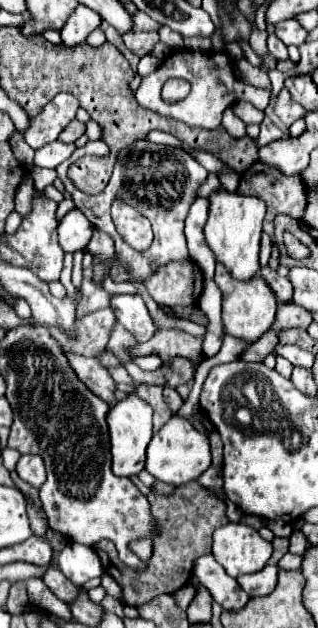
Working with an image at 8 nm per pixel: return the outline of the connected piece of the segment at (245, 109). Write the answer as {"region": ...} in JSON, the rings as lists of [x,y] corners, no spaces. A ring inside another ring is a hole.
{"region":[[[238,101],[232,109],[234,109],[234,113],[236,113],[246,125],[250,125],[250,123],[260,123],[260,121],[264,119],[264,113],[258,111],[254,105],[250,105],[250,103],[246,103],[246,101]]]}

